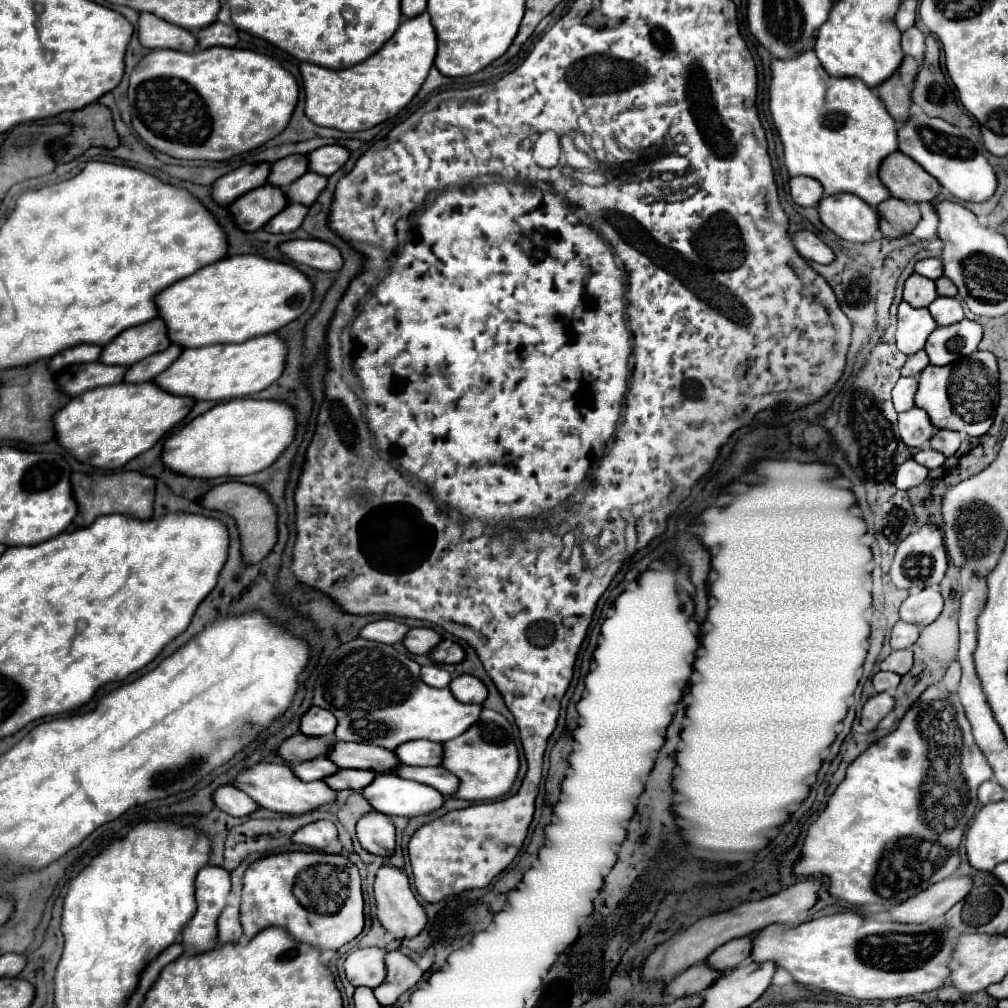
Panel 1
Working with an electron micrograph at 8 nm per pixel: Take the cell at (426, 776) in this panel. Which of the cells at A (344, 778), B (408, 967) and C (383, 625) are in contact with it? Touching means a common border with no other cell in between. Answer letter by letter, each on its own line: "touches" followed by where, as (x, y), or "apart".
A: apart
B: apart
C: apart

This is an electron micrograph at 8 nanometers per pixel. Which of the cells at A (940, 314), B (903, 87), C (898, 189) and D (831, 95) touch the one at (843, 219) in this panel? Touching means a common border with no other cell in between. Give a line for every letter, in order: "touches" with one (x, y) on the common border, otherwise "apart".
A: apart
B: apart
C: apart
D: touches (853, 195)

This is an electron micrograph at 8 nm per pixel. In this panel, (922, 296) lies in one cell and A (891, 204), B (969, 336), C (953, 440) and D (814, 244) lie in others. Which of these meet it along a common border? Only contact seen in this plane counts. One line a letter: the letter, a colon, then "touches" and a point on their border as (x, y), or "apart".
A: apart
B: apart
C: apart
D: apart

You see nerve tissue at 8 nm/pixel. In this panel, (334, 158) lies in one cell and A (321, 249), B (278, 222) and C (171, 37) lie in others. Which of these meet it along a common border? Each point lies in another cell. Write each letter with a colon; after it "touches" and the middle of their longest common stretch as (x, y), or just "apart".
A: apart
B: apart
C: apart

